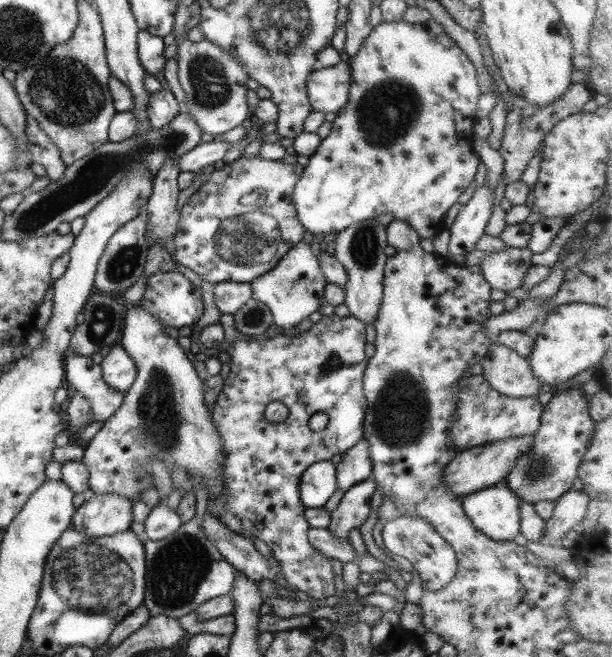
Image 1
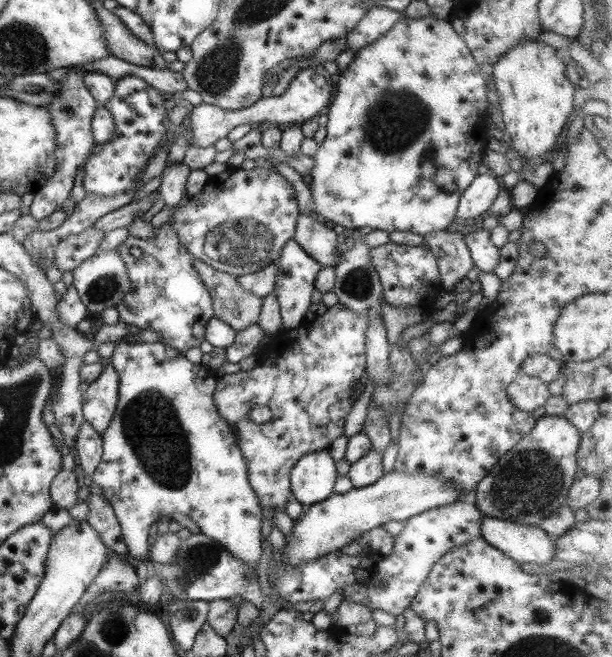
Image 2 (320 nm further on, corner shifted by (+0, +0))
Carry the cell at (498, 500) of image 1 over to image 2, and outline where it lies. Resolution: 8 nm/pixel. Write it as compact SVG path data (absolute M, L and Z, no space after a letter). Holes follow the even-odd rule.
M481 516L480 537L517 564L543 566L551 562L555 553L551 538L541 528L500 518Z

